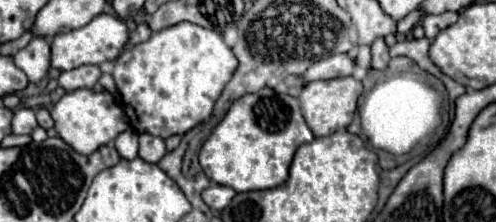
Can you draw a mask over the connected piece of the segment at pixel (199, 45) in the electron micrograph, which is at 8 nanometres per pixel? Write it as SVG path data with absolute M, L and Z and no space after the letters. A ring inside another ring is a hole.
M184 21L122 53L112 77L122 95L130 127L136 133L168 139L170 135L184 135L212 115L212 107L236 65L238 61L220 33Z

